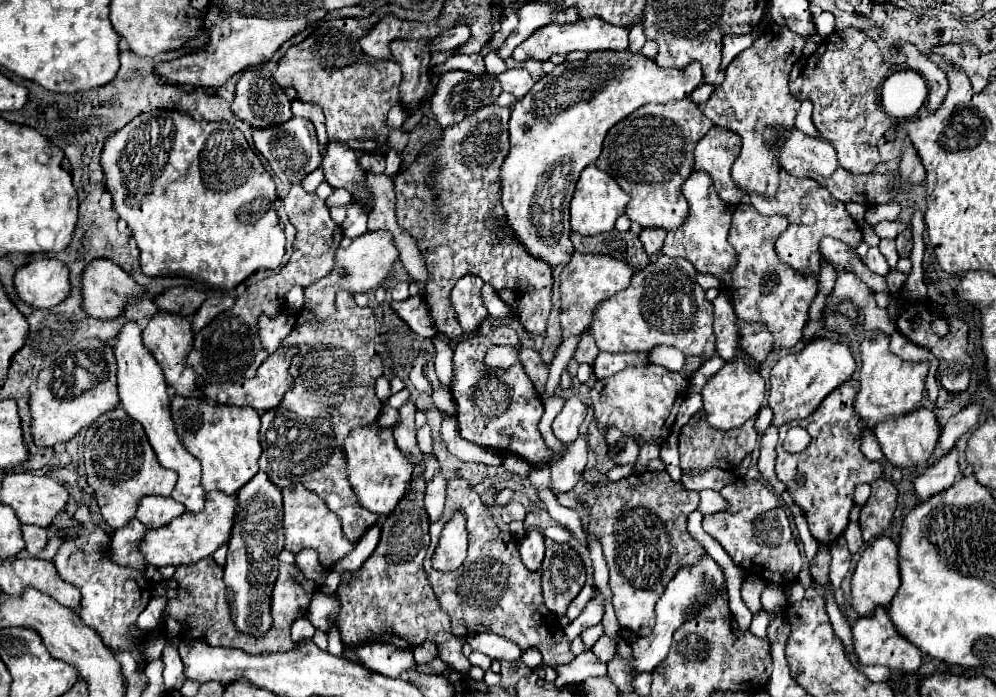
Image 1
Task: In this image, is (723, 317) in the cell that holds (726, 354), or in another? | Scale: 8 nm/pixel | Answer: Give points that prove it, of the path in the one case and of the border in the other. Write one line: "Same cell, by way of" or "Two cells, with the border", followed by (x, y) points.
Same cell, by way of (728, 344)

